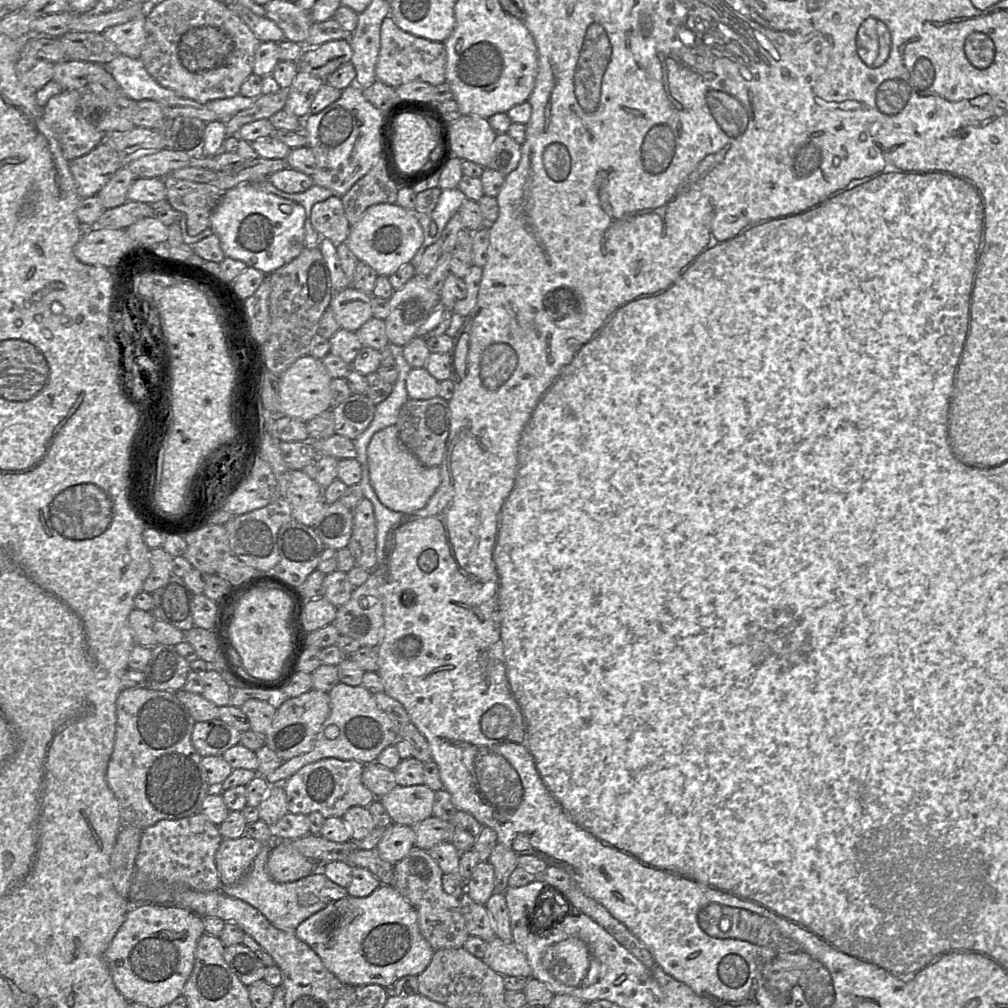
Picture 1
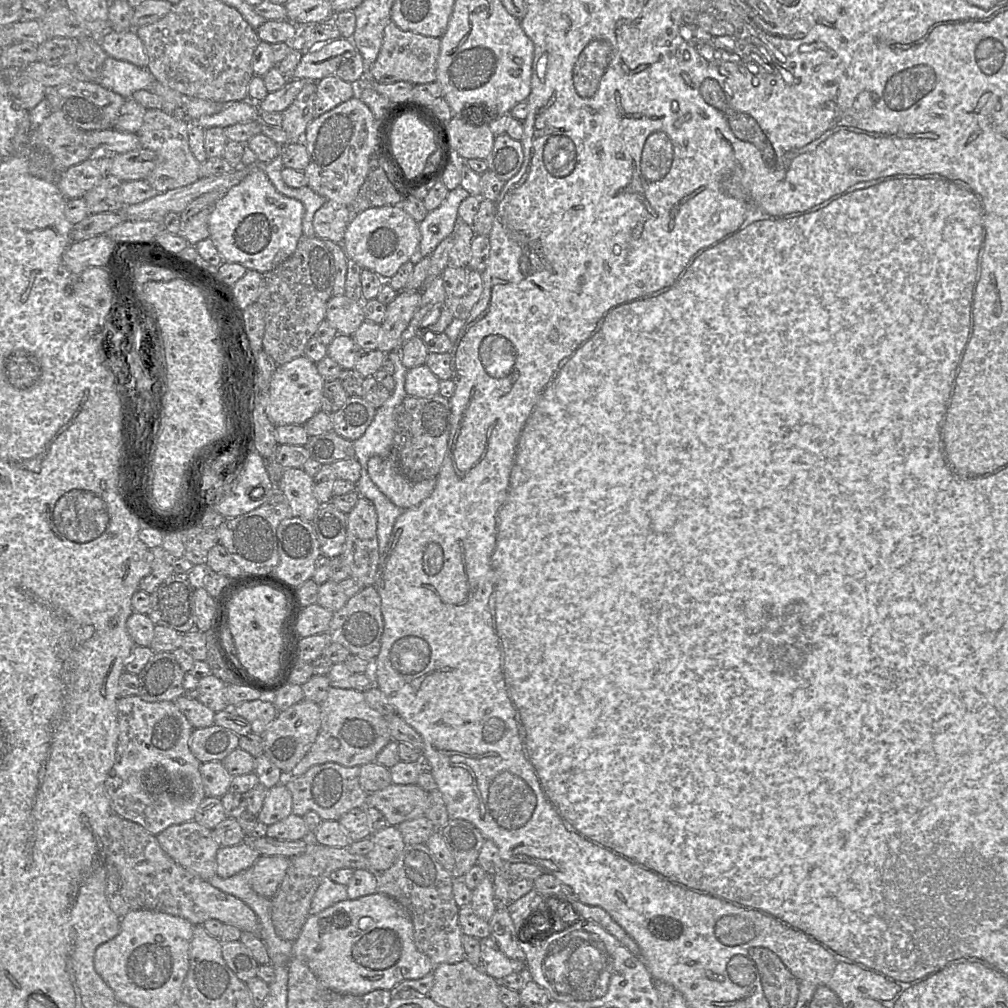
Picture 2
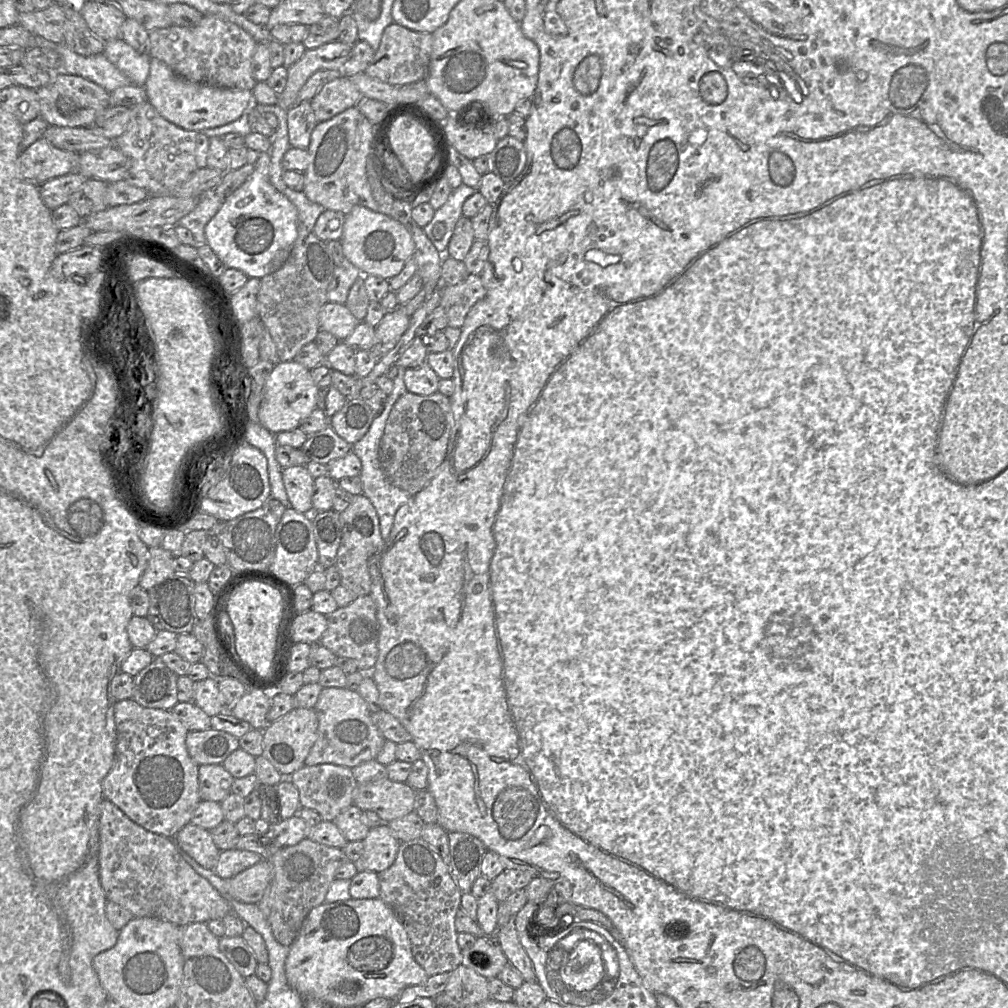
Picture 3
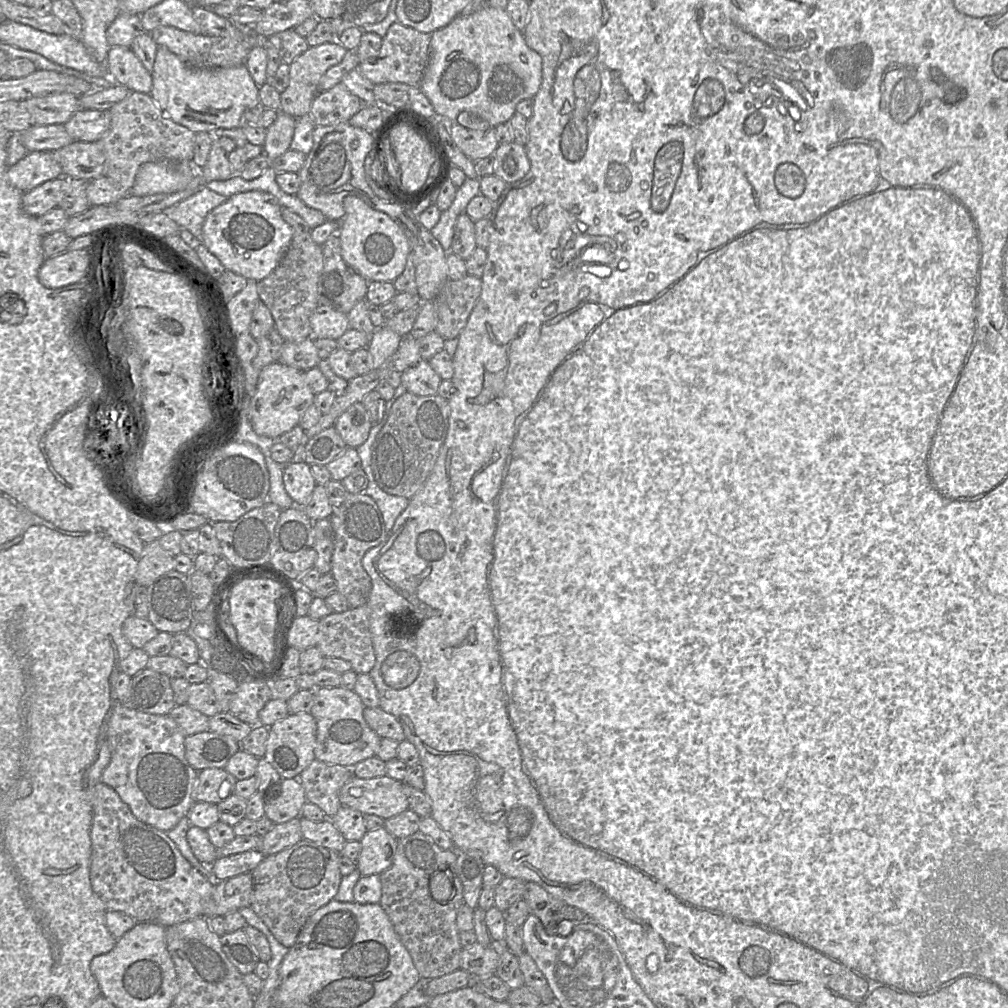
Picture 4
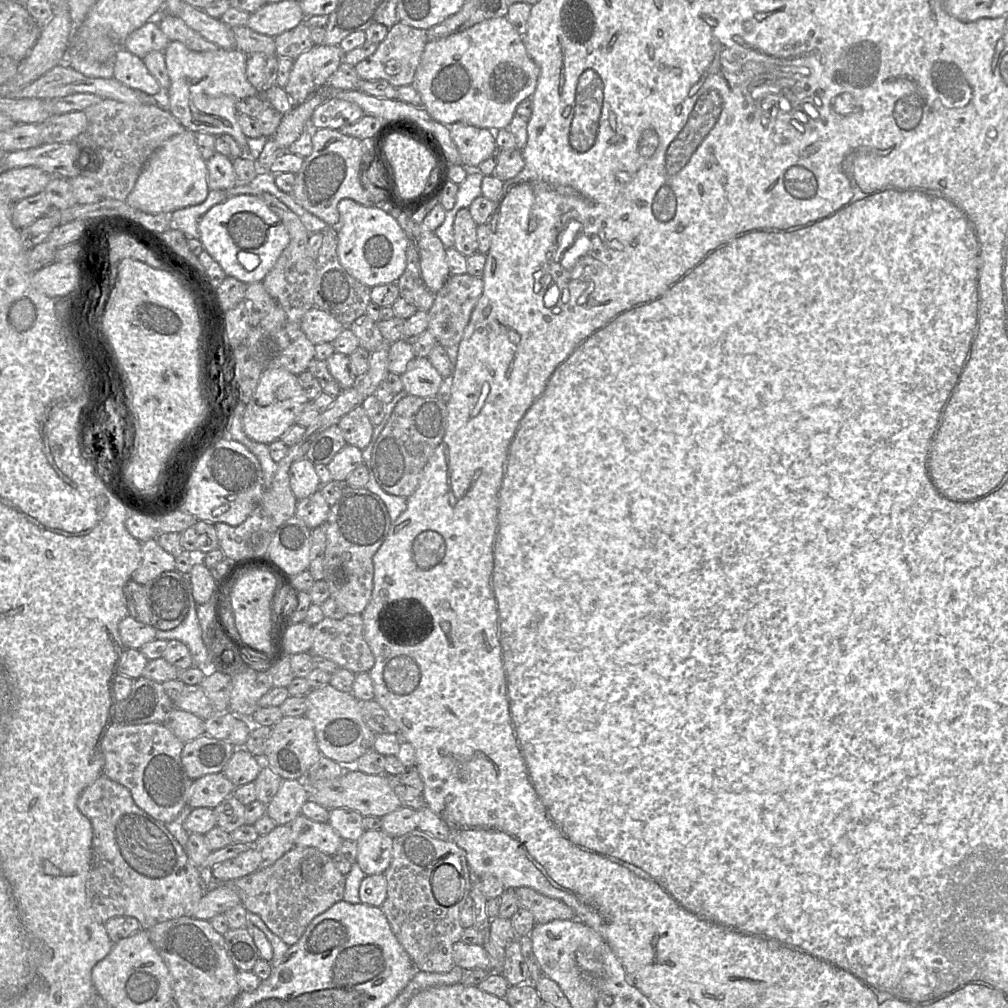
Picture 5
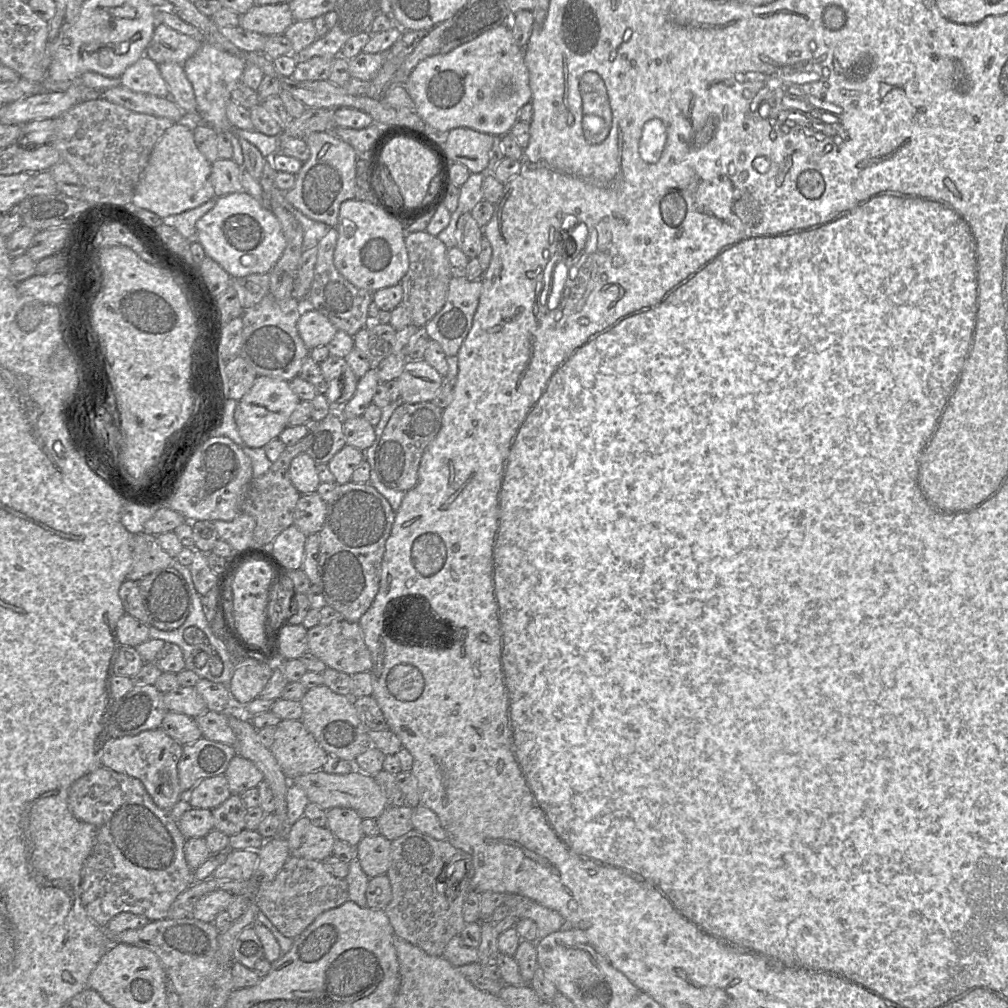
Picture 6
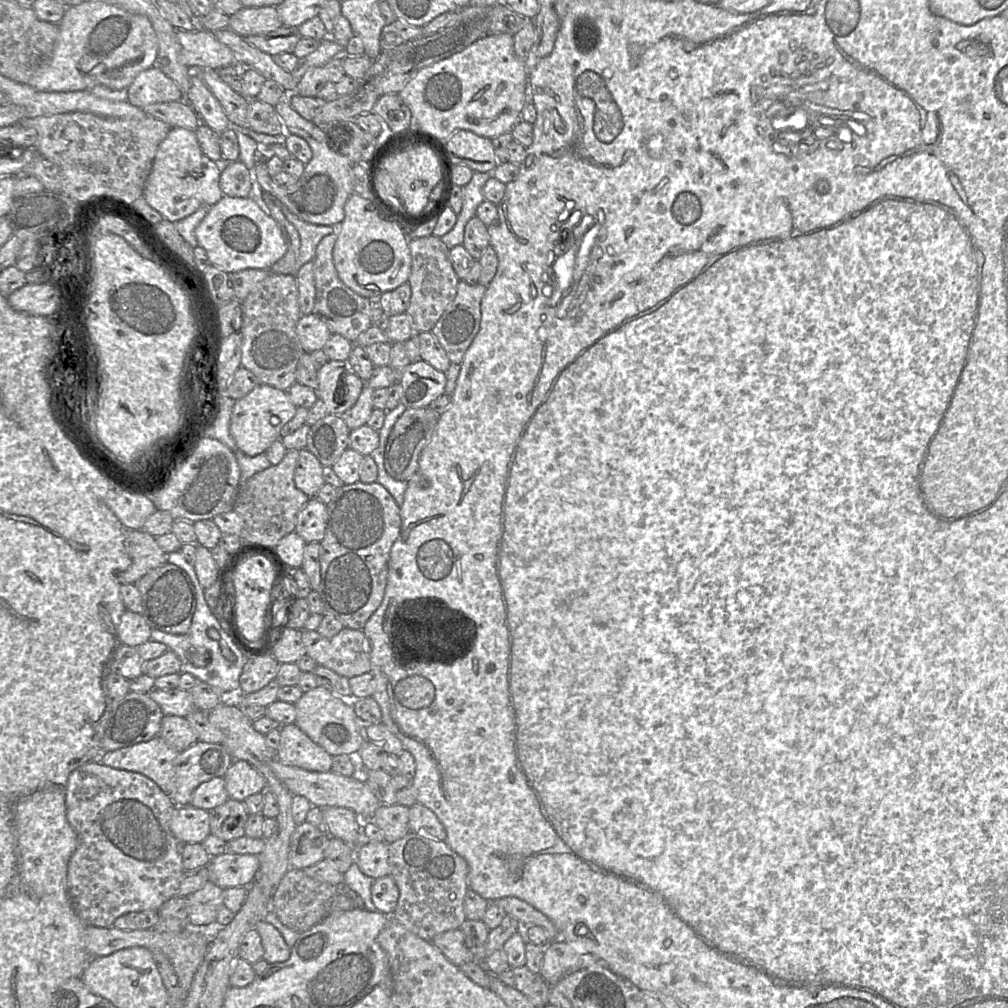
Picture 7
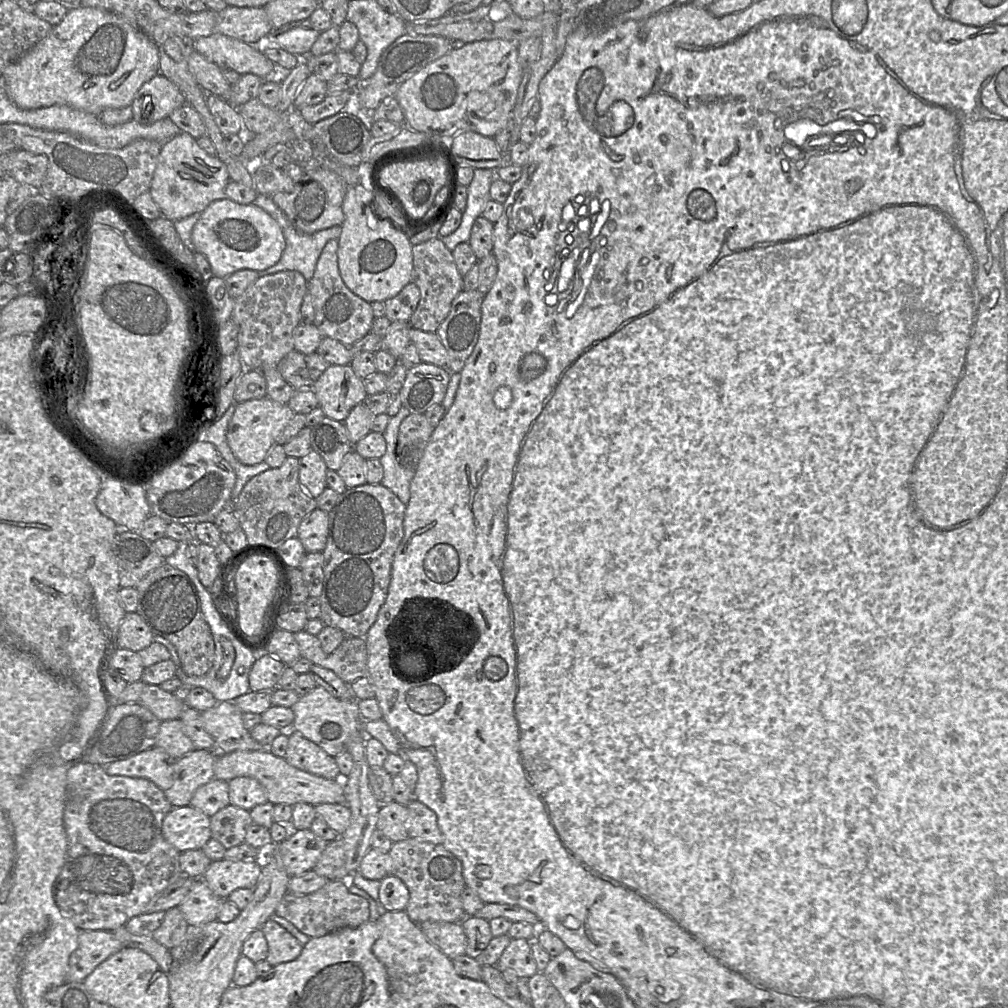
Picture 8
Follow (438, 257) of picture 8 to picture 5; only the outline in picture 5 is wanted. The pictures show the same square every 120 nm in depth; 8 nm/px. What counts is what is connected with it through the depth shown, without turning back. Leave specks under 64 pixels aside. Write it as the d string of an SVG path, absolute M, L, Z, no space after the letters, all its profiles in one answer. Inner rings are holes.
M409 239L406 250L406 268L397 280L400 297L416 307L418 311L428 311L435 298L425 285L420 271L419 253L414 242Z

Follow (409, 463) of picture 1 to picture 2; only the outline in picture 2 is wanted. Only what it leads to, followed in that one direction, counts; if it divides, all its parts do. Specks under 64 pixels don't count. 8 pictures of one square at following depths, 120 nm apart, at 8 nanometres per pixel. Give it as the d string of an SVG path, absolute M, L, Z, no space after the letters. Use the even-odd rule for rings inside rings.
M374 455L370 457L367 470L372 482L401 509L419 505L432 493L436 485L436 478L412 481L405 477L393 456Z

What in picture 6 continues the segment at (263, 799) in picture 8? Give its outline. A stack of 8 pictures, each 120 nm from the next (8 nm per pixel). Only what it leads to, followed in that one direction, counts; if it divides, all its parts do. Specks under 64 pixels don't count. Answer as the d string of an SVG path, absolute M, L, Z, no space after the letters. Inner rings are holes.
M235 755L223 774L229 785L231 795L241 795L251 788L257 788L264 780L262 772L250 760Z

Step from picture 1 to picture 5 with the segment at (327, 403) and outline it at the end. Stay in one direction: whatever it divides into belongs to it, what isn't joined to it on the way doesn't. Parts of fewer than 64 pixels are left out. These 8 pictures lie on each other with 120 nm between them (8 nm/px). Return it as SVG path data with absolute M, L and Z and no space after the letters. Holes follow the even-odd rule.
M264 369L250 401L246 404L242 426L251 440L270 444L295 424L298 414L309 401L298 380L298 375L283 369Z

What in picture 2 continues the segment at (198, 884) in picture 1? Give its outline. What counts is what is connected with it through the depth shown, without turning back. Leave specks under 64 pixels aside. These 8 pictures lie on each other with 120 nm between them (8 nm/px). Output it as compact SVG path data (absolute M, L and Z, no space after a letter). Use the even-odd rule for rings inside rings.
M195 820L171 825L158 835L161 848L180 866L207 881L216 874L216 855L220 846L214 837L213 829L200 825Z

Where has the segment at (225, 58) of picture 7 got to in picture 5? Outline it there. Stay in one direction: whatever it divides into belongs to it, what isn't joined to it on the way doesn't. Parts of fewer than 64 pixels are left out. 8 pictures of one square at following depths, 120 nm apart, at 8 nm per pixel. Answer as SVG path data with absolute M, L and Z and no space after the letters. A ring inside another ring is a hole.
M153 19L133 31L126 38L124 48L143 59L152 51L164 52L170 42L160 29L158 21Z

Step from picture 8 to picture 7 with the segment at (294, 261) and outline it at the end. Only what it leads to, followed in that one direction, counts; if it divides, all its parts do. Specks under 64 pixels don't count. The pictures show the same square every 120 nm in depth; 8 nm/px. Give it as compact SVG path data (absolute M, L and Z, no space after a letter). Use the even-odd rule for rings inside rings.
M282 202L280 209L286 219L296 228L300 238L300 249L296 261L296 270L309 262L313 261L316 248L321 239L333 233L333 227L326 225L314 225L307 223L293 214Z

